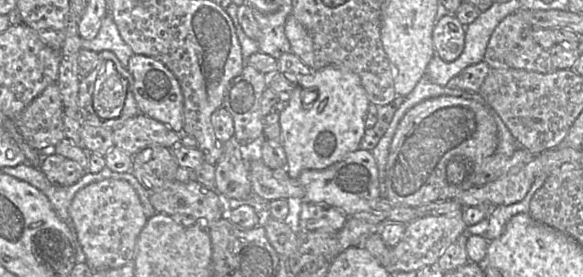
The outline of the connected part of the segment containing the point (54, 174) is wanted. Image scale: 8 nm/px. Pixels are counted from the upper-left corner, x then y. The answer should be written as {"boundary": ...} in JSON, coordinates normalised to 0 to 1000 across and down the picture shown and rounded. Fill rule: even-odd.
{"boundary":[[[94,549],[74,567],[65,606],[89,664],[99,671],[127,664],[144,625],[129,581],[99,560]]]}

